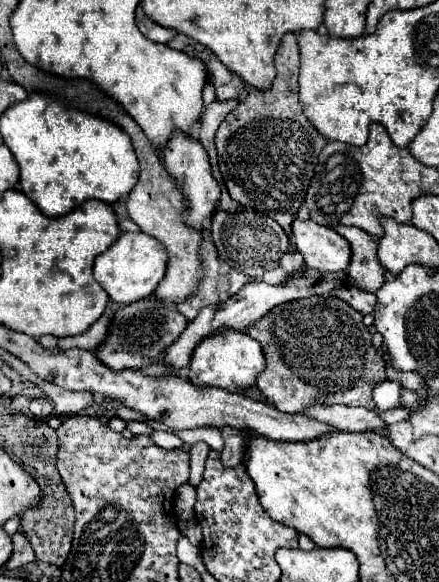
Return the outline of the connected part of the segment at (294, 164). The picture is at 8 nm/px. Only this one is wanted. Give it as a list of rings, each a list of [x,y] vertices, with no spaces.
[[[286,33],[276,51],[276,79],[270,89],[250,89],[216,131],[218,163],[234,201],[276,219],[286,233],[304,201],[318,155],[326,139],[302,113],[298,101],[300,53],[294,33]]]

